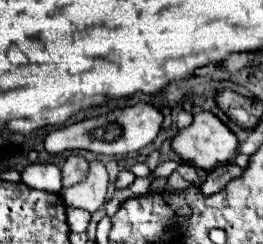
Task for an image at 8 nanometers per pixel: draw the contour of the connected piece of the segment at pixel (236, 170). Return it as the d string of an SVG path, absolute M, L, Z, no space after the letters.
M232 164L232 166L226 166L226 168L216 168L216 170L210 170L208 172L208 178L206 182L202 184L202 192L204 194L216 194L220 192L230 180L242 176L242 168Z

